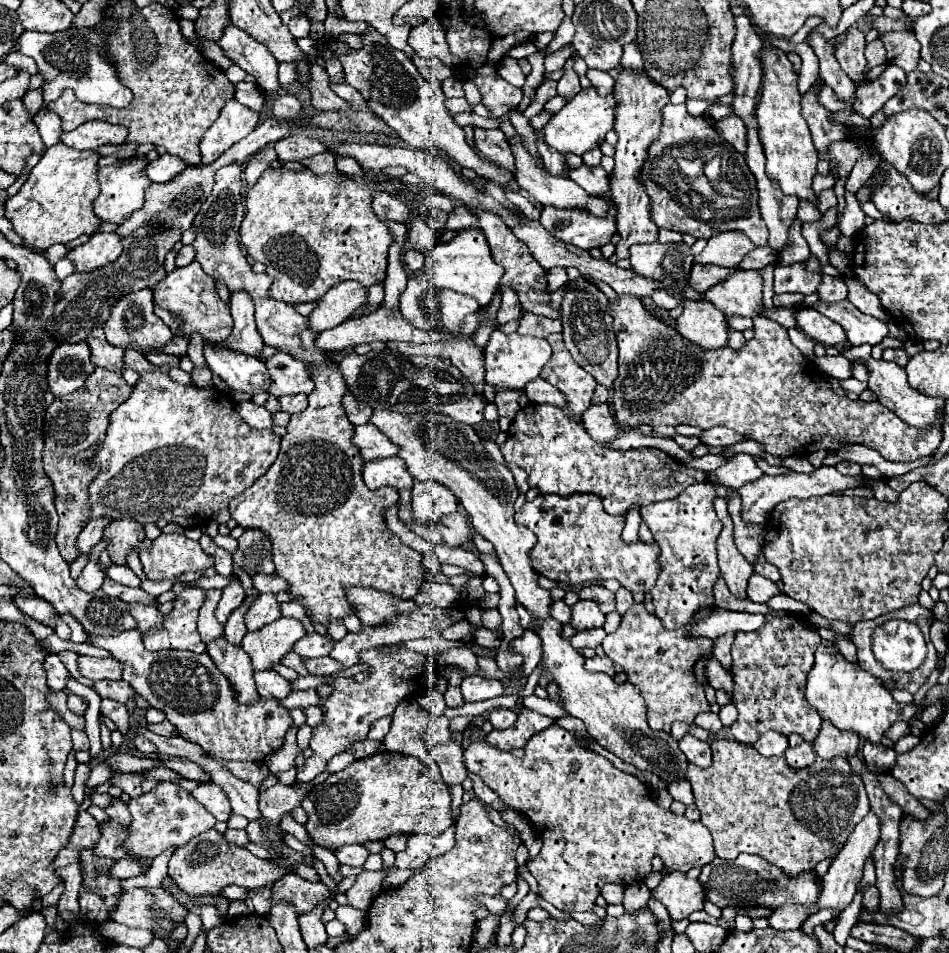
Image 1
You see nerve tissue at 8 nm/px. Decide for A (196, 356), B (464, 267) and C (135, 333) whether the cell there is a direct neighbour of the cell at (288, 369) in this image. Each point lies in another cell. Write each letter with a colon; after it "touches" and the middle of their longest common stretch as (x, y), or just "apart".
A: apart
B: apart
C: apart

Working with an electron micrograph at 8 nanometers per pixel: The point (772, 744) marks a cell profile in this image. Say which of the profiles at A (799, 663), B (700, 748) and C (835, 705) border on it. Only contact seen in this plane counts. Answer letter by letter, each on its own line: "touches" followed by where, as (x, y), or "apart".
A: touches (770, 730)
B: apart
C: apart

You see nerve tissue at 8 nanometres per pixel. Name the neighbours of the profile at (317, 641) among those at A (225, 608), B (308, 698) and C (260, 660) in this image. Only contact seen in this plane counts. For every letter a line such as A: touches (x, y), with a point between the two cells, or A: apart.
A: apart
B: apart
C: touches (298, 641)

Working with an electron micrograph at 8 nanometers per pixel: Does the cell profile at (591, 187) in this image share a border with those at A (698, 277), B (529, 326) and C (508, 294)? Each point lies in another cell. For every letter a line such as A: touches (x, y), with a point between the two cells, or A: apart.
A: apart
B: apart
C: apart

